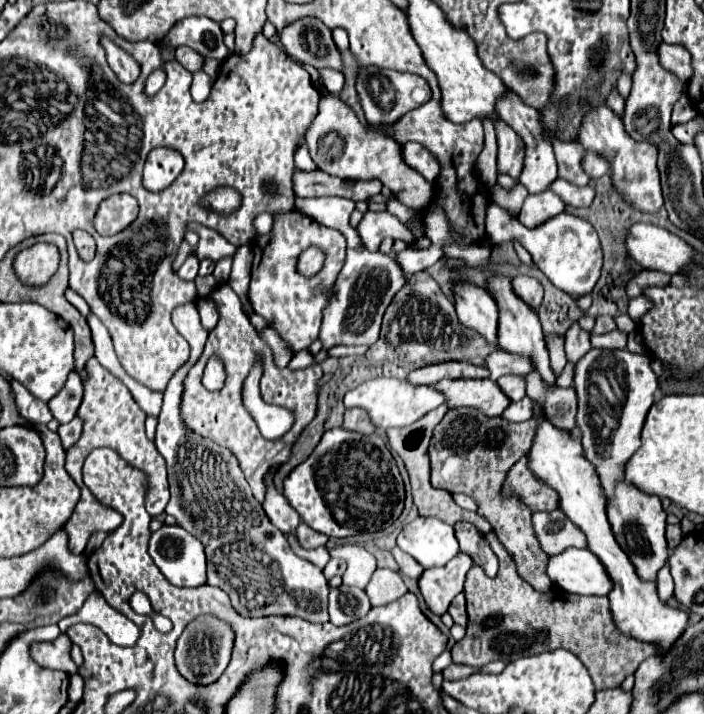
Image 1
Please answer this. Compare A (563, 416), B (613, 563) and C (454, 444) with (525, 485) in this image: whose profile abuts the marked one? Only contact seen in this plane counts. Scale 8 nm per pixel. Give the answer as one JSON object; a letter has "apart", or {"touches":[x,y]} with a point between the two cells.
{"A":"apart","B":{"touches":[540,482]},"C":{"touches":[514,497]}}

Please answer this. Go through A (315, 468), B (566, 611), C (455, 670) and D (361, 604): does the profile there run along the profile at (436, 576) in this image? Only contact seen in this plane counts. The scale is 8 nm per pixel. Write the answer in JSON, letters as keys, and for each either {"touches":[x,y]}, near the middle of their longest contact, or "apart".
{"A":"apart","B":{"touches":[465,577]},"C":"apart","D":"apart"}

